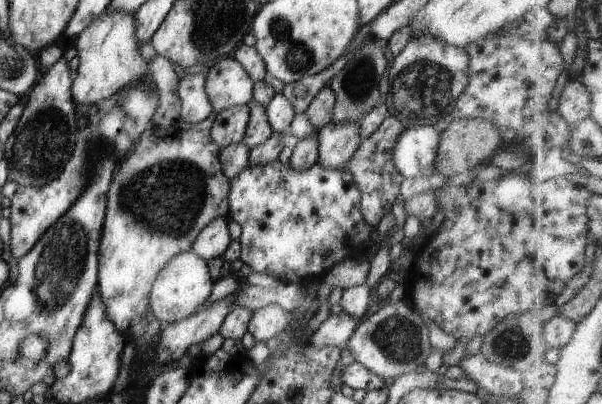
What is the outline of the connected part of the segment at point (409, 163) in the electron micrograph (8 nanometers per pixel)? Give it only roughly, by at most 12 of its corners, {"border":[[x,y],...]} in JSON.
{"border":[[405,128],[391,157],[403,178],[433,174],[439,132]]}

